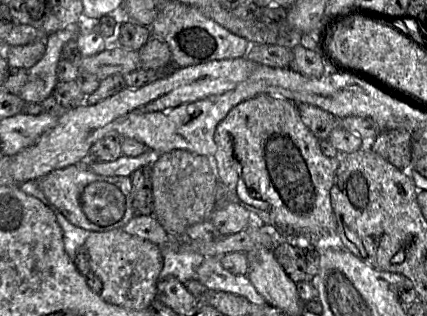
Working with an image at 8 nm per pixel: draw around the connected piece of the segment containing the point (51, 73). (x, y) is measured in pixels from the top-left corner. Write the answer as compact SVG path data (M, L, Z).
M81 21L80 27L68 27L46 36L45 53L35 65L27 70L27 82L19 93L24 102L41 103L52 94L59 81L57 66L62 58L62 48L68 41L75 39L86 24L85 21Z

